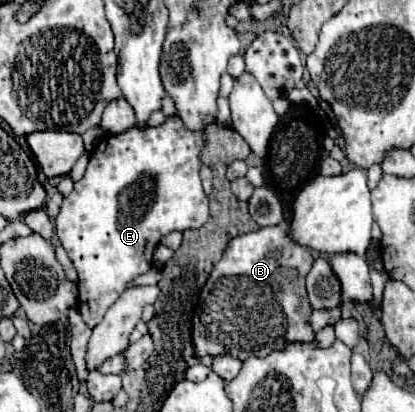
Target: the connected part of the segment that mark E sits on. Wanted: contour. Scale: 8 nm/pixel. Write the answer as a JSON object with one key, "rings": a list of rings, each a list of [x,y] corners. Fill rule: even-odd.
{"rings":[[[171,115],[171,117],[167,117],[167,119],[165,119],[161,125],[157,125],[157,127],[149,127],[149,125],[139,127],[139,125],[133,125],[131,129],[127,129],[127,131],[123,131],[123,133],[119,133],[119,135],[103,137],[103,139],[99,141],[99,145],[95,147],[95,151],[91,153],[91,161],[89,161],[89,167],[87,167],[87,171],[85,171],[85,177],[75,183],[75,189],[63,199],[61,211],[59,211],[59,215],[55,217],[57,237],[59,237],[63,249],[67,251],[67,255],[71,257],[71,261],[73,261],[77,273],[79,273],[79,311],[81,311],[83,321],[85,321],[89,327],[95,327],[95,325],[103,319],[105,311],[107,311],[107,309],[117,301],[117,297],[127,289],[127,283],[129,283],[131,279],[135,279],[137,275],[147,273],[147,271],[151,269],[153,251],[155,251],[155,247],[157,247],[157,243],[159,243],[159,239],[161,239],[163,235],[169,235],[171,231],[199,229],[199,227],[203,227],[203,225],[207,223],[207,219],[209,219],[209,197],[207,197],[207,193],[203,191],[203,187],[201,187],[201,177],[199,177],[199,171],[201,171],[201,167],[203,167],[201,151],[205,149],[205,139],[207,139],[207,137],[205,137],[205,129],[189,131],[189,129],[183,125],[183,121],[181,121],[179,115]]]}

